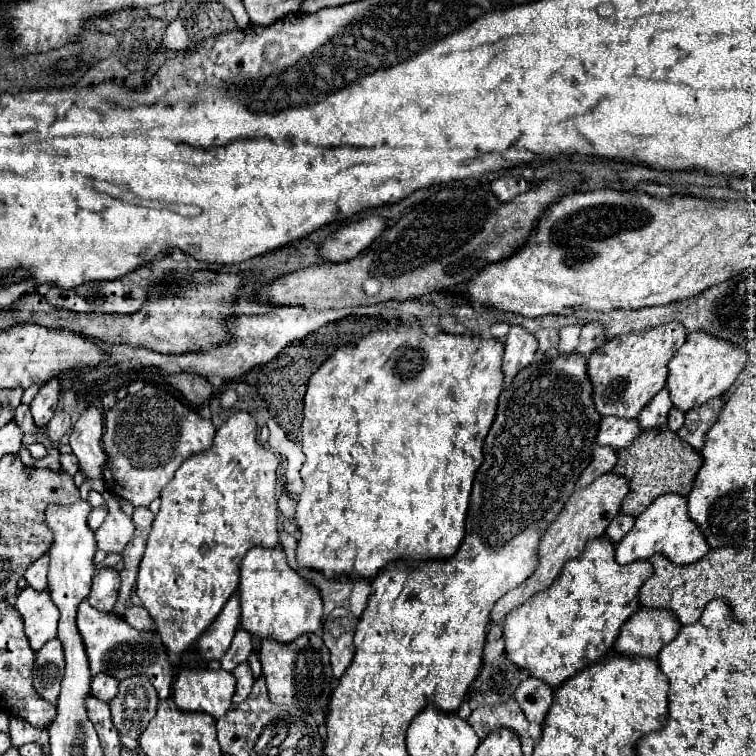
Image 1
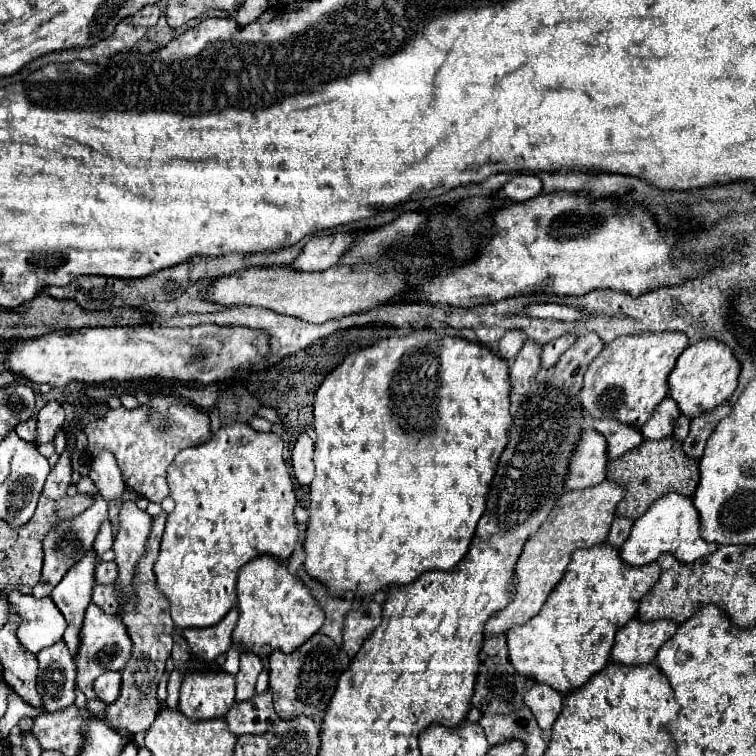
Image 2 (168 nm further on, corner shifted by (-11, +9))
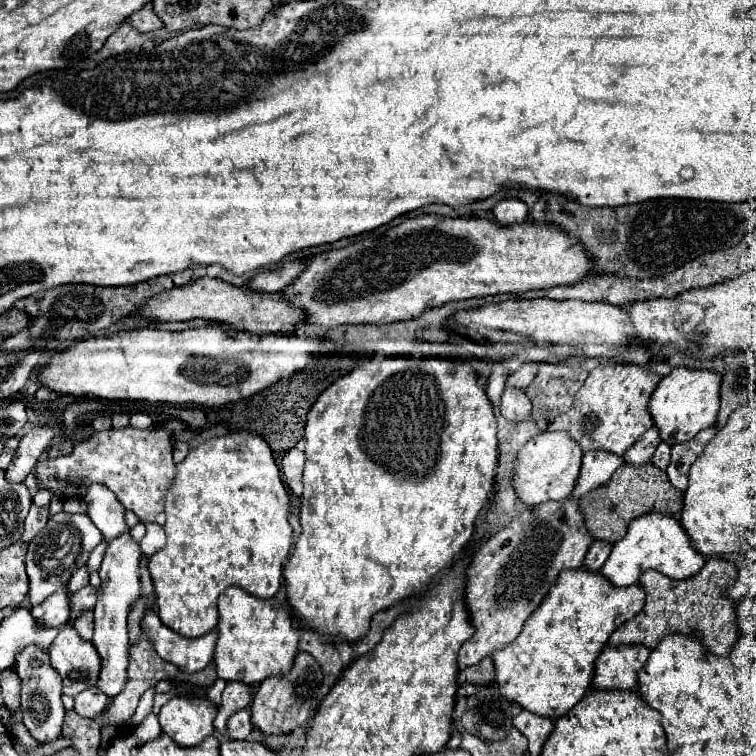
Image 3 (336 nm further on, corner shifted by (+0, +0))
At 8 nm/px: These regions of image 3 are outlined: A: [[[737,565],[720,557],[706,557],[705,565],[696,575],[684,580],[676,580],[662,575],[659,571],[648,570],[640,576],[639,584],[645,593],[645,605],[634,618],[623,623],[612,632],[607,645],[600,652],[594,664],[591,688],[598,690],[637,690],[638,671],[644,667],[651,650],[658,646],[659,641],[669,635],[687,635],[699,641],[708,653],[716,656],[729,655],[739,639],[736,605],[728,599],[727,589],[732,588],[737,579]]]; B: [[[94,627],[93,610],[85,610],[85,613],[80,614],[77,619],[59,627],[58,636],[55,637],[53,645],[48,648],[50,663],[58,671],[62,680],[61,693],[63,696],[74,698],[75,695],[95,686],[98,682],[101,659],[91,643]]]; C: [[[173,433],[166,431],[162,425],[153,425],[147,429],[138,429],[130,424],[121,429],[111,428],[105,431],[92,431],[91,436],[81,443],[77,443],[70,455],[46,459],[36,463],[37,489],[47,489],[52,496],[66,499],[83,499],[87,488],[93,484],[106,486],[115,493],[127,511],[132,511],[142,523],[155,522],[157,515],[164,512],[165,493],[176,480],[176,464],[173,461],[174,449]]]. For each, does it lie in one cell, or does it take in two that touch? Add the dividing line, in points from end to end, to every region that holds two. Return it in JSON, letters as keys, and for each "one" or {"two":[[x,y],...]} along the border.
{"A":{"two":[[607,643],[609,646],[643,644],[650,650]]},"B":{"two":[[70,621],[77,634],[90,642]]},"C":"one"}

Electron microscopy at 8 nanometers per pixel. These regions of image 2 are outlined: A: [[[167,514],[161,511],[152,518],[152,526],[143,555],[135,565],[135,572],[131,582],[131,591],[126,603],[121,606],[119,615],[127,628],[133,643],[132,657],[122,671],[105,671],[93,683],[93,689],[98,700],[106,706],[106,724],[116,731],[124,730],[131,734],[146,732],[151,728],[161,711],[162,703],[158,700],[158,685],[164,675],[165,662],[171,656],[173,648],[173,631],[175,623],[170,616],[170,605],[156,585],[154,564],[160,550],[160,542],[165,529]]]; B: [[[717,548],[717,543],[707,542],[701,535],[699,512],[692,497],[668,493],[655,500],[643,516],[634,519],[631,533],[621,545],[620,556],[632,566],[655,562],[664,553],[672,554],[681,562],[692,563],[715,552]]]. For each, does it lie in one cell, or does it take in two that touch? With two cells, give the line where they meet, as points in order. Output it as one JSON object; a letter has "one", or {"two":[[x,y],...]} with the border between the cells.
{"A":{"two":[[121,671],[120,691],[113,701],[107,705]]},"B":"one"}

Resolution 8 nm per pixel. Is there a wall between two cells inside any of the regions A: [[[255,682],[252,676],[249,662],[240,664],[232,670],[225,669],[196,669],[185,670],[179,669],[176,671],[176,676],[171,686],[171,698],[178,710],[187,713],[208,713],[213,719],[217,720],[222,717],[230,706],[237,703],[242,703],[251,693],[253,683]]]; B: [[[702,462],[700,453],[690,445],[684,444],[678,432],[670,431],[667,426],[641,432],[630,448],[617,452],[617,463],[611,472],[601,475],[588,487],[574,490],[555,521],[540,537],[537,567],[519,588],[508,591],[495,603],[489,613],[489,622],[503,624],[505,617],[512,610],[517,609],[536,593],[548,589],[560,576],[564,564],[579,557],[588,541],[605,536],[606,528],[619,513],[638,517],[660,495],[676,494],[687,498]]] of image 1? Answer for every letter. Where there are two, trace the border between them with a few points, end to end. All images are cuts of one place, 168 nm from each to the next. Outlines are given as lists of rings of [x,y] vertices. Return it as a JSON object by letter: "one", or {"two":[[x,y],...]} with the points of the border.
{"A":{"two":[[231,672],[235,679],[234,692],[231,696],[233,703]]},"B":{"two":[[611,473],[620,475],[628,485],[627,492],[619,504],[619,512]]}}

